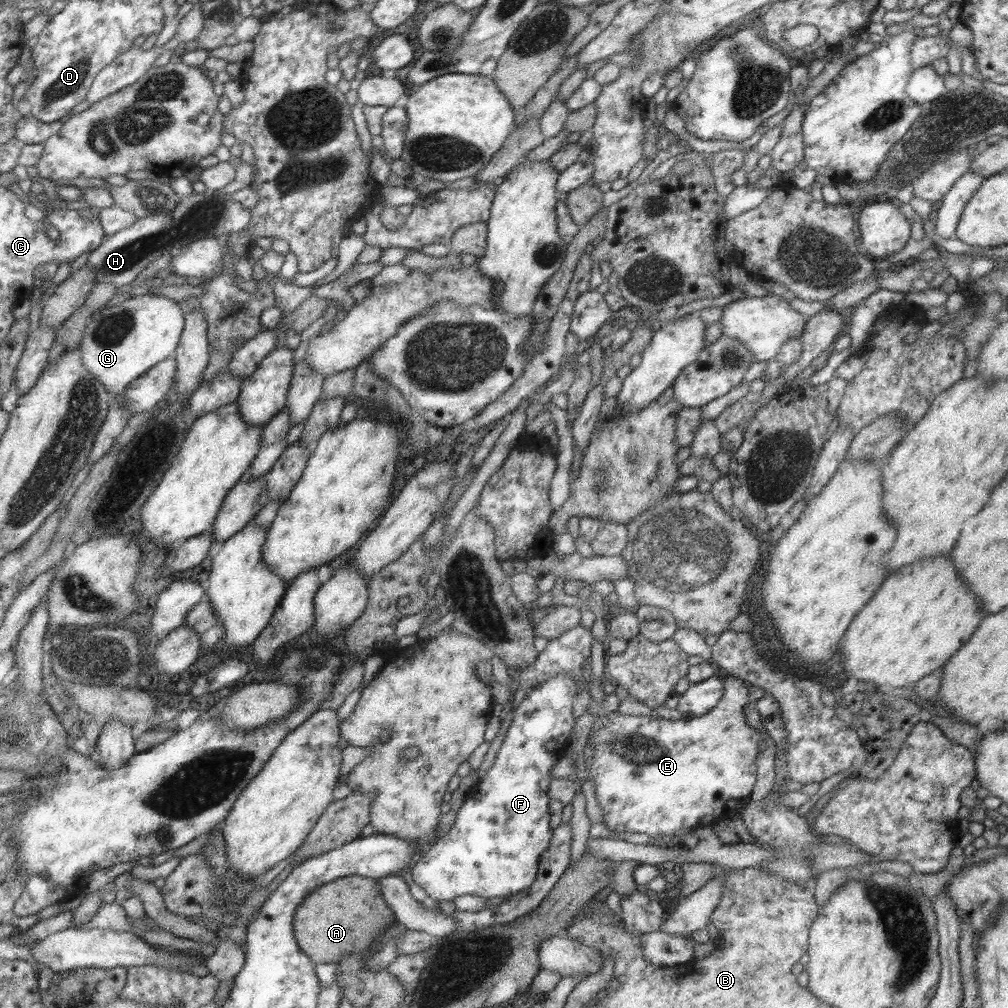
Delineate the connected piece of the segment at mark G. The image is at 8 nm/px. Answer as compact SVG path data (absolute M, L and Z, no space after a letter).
M149 293L124 299L118 304L118 306L111 306L98 311L97 316L95 316L94 319L89 319L86 327L83 329L83 334L79 343L79 352L81 352L81 362L83 364L83 368L87 368L87 370L89 370L89 374L95 376L95 378L99 380L103 386L105 386L105 390L107 390L107 392L109 392L111 395L117 392L124 392L124 390L127 388L127 385L134 378L139 378L139 376L143 375L147 369L151 368L151 366L157 364L165 357L173 356L175 347L177 347L179 337L181 336L181 331L183 330L183 325L184 314L181 312L178 302L174 302L172 299L162 295L153 295Z

